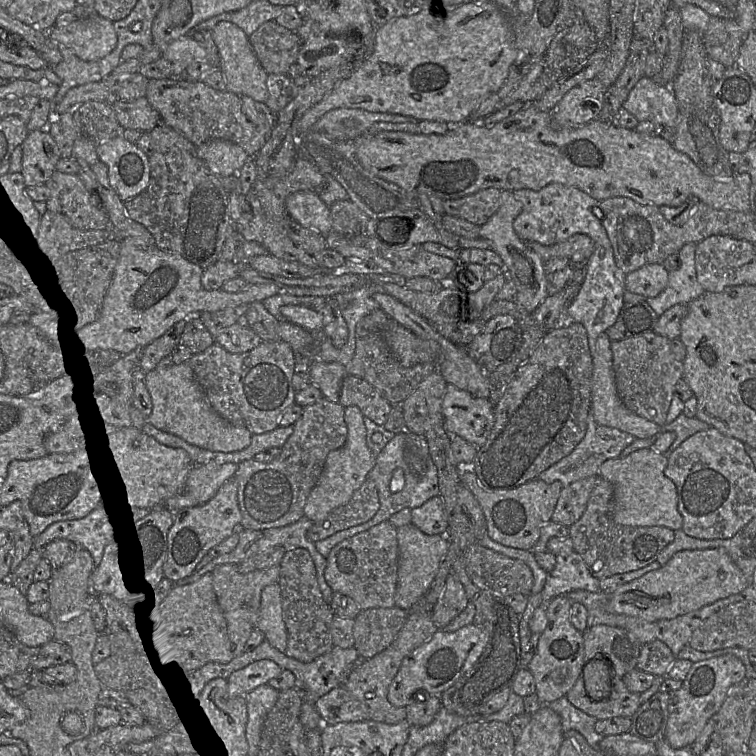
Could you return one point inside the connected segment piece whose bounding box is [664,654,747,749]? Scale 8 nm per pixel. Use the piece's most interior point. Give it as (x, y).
(705, 688)

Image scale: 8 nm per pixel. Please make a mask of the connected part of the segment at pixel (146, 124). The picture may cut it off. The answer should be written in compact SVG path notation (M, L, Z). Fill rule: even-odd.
M145 97L131 102L115 102L112 107L122 130L149 133L162 122L160 114Z

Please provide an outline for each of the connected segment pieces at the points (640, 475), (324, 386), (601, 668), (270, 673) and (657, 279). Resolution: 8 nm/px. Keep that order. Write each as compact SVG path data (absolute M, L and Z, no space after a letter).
M650 447L602 463L599 476L609 481L614 488L613 519L616 523L626 526L660 526L673 531L682 528L677 488L664 473L667 464L668 457Z
M316 359L309 366L309 382L317 386L323 397L333 403L339 402L341 383L346 376L345 366L338 362L323 362Z
M599 655L583 667L585 689L595 701L606 700L613 691L614 668L611 668L610 662L605 655Z
M263 659L235 671L228 679L229 697L245 696L253 689L268 684L270 680L279 676L283 671L277 663Z
M662 263L647 264L625 275L625 288L647 298L656 297L666 288L668 276Z

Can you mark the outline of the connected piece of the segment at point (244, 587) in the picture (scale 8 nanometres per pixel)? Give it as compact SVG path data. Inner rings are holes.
M222 564L216 566L212 574L213 588L227 622L227 630L232 642L233 653L234 656L238 656L246 651L246 643L252 631L256 628L262 591L266 586L278 582L280 565L243 573L239 570L237 564Z

